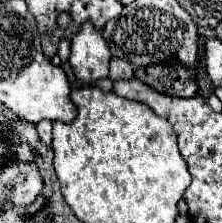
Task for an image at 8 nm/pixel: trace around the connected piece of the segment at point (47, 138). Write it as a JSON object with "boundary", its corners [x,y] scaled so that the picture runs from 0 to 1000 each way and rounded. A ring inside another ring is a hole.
{"boundary":[[[185,538],[185,547],[167,556],[167,592],[176,592],[176,619],[194,628],[194,646],[203,646],[203,655],[230,655],[230,637],[239,637],[230,583],[239,583],[239,556],[230,556],[221,538]]]}

